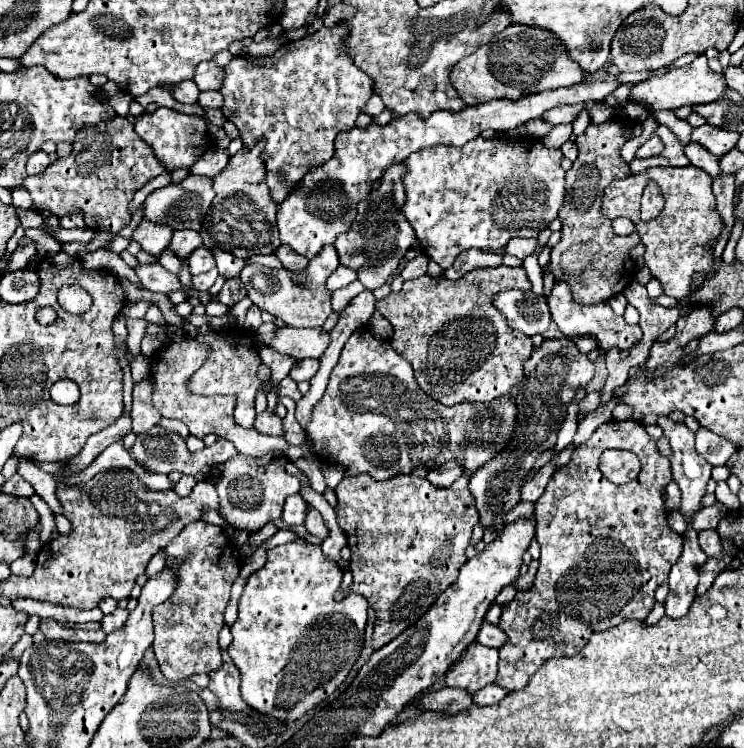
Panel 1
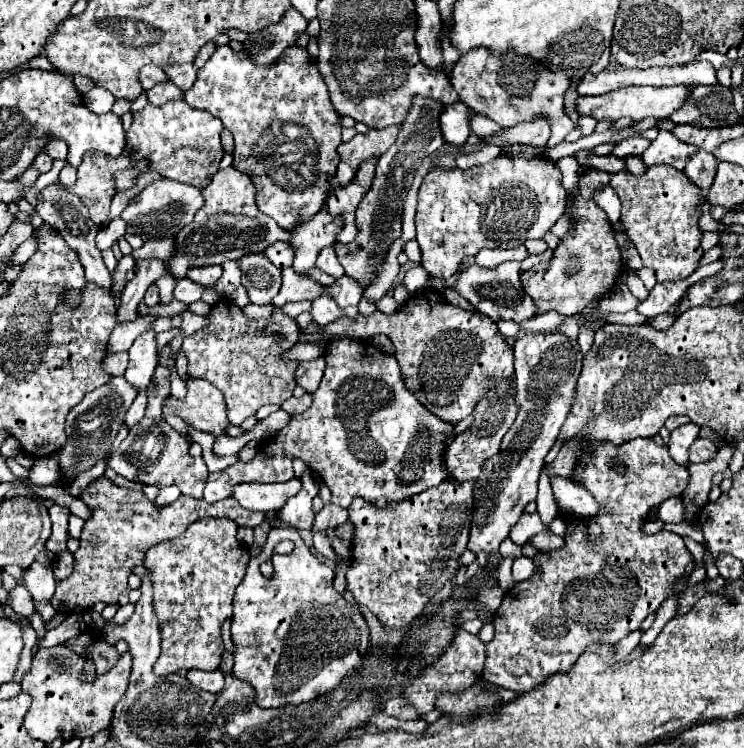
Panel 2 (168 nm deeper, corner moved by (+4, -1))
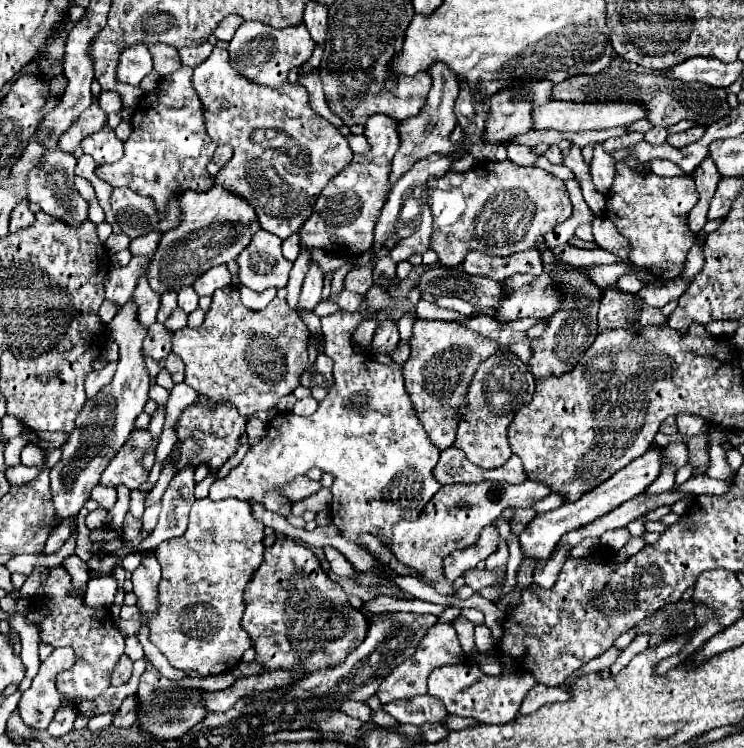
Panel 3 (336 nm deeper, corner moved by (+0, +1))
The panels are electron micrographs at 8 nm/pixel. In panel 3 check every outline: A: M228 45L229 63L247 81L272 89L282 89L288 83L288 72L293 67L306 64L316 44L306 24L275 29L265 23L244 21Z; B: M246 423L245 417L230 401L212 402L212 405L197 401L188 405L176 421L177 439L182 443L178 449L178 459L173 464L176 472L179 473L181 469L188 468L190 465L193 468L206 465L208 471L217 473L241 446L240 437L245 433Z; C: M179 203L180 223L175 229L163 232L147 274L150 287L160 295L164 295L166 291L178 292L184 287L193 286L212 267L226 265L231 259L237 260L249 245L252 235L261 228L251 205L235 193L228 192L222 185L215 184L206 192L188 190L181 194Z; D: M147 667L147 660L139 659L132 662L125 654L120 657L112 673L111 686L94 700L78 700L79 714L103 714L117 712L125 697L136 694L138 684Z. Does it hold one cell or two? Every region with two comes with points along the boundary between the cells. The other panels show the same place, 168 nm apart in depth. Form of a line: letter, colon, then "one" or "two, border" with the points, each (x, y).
A: one
B: one
C: one
D: two, border (133, 662), (131, 675), (126, 682), (111, 686)

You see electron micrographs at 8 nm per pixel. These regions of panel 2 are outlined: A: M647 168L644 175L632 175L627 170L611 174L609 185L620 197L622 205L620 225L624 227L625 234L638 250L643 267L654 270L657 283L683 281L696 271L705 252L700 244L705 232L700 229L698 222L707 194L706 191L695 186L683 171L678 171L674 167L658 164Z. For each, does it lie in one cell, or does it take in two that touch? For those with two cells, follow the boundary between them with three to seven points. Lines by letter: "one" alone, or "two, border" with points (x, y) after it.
A: one

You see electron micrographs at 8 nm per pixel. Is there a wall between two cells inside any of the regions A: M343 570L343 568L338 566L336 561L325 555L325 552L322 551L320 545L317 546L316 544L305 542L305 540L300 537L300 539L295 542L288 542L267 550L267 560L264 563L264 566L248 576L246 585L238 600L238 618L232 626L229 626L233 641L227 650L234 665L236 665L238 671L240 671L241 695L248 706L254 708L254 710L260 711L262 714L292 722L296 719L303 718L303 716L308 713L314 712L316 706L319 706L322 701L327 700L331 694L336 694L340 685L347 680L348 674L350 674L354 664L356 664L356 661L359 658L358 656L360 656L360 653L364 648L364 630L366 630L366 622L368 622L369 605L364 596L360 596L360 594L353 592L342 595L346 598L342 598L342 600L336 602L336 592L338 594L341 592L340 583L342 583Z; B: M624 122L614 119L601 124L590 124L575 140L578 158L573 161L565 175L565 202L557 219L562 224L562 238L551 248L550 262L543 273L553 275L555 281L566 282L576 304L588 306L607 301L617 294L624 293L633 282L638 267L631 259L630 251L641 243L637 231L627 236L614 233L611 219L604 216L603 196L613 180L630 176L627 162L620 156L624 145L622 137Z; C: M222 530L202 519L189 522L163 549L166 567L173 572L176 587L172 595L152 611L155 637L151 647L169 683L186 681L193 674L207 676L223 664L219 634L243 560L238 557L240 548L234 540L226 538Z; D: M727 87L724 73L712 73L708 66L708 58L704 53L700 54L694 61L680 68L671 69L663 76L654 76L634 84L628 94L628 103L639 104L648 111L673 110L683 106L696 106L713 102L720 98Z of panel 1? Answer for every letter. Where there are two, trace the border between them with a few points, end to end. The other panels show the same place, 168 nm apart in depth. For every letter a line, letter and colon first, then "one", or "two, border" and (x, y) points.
A: one
B: one
C: one
D: one

